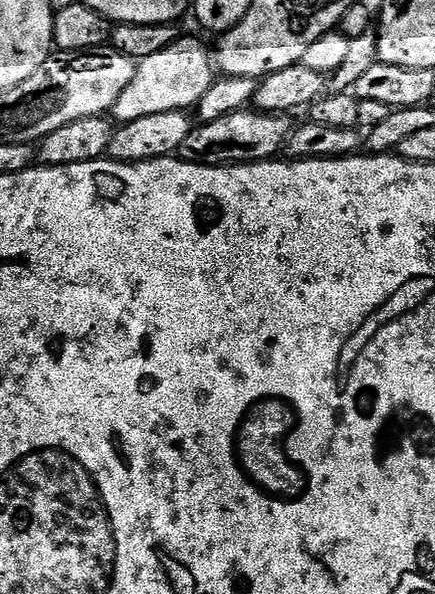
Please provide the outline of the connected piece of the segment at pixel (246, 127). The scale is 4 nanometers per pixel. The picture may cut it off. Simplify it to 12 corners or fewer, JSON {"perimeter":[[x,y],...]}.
{"perimeter":[[245,108],[193,125],[181,162],[267,162],[289,145],[286,114]]}

